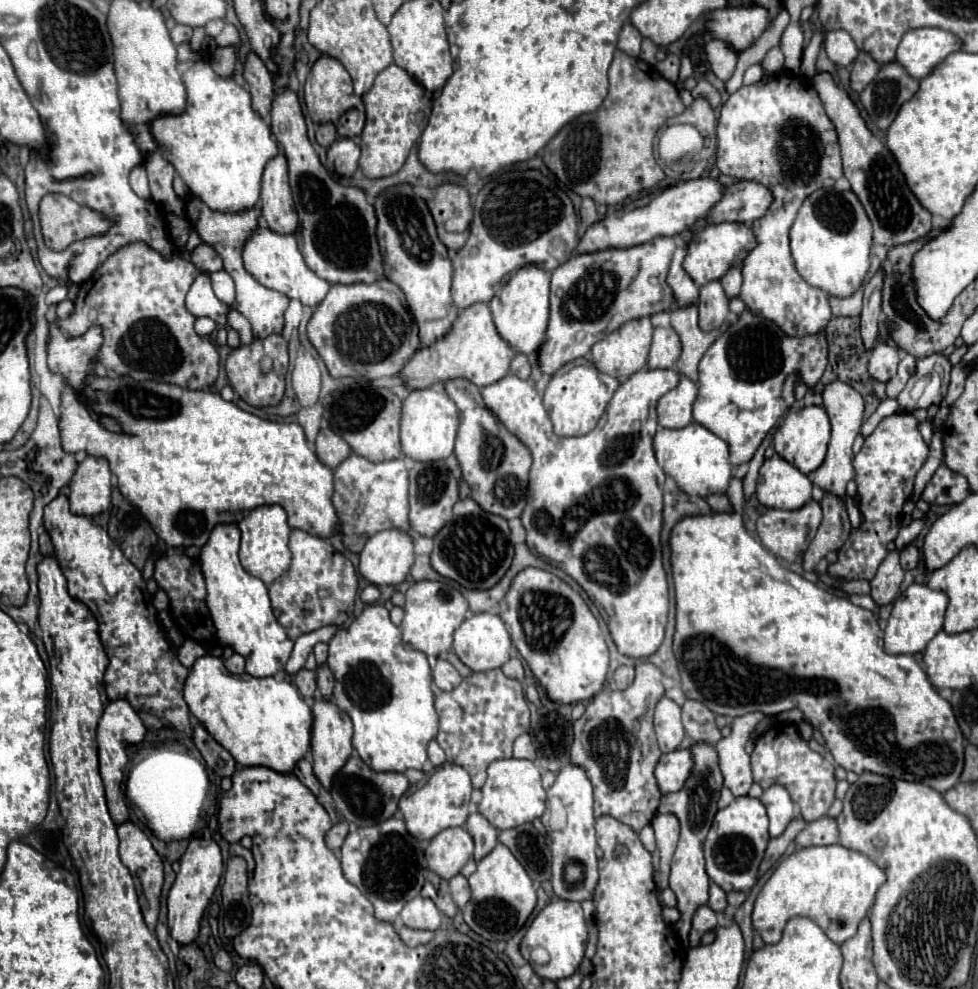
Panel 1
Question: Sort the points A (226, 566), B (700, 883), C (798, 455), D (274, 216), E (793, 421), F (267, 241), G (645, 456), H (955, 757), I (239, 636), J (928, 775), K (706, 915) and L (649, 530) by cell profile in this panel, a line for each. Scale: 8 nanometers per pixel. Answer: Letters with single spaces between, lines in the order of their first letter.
A I
B
C E
D
F
G L
H J
K

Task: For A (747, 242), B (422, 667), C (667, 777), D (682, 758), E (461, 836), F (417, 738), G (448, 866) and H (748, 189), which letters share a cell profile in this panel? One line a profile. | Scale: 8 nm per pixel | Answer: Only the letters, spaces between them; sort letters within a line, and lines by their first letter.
A
B F
C D
E G
H

